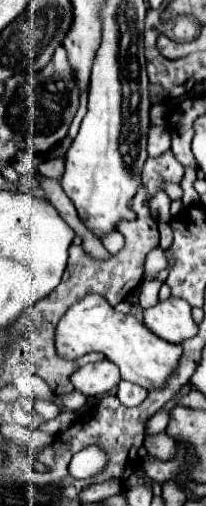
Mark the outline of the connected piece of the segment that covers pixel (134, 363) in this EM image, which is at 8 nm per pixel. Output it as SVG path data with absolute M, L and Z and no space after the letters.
M95 293L75 301L59 319L55 329L55 349L63 359L77 359L85 353L99 351L119 367L121 379L139 383L145 389L163 387L183 353L179 345L159 339L139 319L115 311L103 295Z

